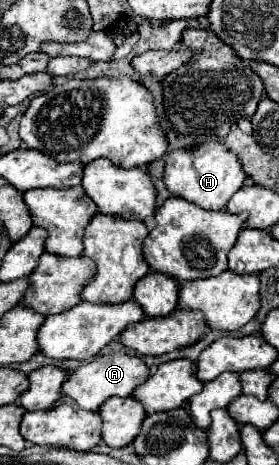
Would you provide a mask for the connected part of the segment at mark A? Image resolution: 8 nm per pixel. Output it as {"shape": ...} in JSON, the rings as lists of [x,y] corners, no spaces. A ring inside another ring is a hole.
{"shape":[[[111,352],[95,356],[91,362],[79,366],[69,374],[63,384],[63,396],[71,398],[83,410],[99,410],[99,406],[111,396],[131,396],[137,386],[141,386],[149,378],[149,368],[139,356],[129,356],[125,352]]]}

